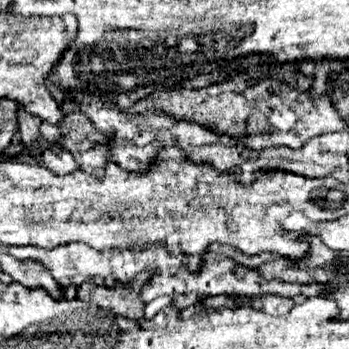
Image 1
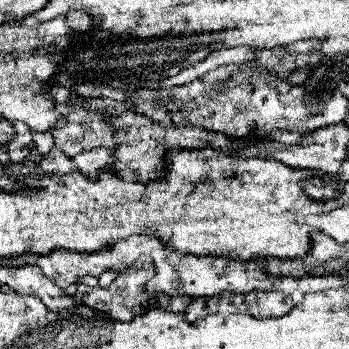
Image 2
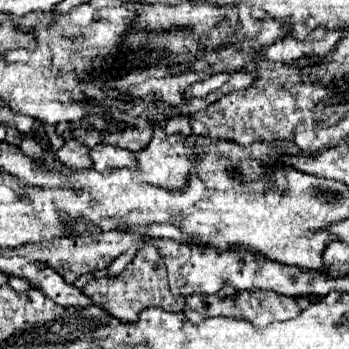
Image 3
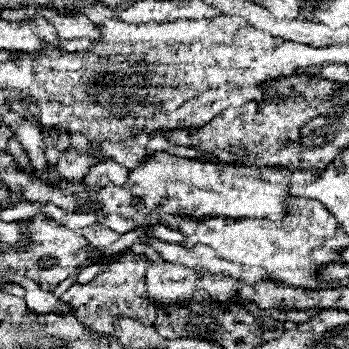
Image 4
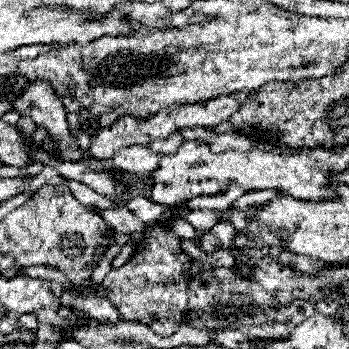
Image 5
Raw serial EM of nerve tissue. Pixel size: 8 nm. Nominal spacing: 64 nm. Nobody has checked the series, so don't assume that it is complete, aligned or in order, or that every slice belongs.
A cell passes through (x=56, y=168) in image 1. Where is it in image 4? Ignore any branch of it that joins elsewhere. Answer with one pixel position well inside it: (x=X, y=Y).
(x=71, y=165)

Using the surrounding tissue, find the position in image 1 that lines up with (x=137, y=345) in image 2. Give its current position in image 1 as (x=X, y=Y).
(x=141, y=346)

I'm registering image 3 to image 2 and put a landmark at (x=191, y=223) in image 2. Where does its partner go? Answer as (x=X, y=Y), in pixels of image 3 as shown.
(x=198, y=223)

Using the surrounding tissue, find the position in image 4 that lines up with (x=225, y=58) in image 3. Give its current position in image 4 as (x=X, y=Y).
(x=218, y=77)

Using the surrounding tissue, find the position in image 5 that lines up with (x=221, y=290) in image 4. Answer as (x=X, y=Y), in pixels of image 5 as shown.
(x=249, y=271)

